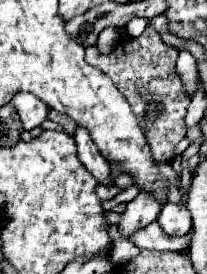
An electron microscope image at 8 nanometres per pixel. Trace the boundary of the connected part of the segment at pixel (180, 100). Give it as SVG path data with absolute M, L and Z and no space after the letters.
M147 27L141 37L131 37L119 41L119 45L109 55L99 55L95 47L87 49L87 61L101 69L115 87L123 93L131 111L135 113L151 153L157 161L169 161L173 157L175 145L185 137L185 113L191 103L187 93L183 91L181 79L175 73L177 49L167 47L155 29Z

